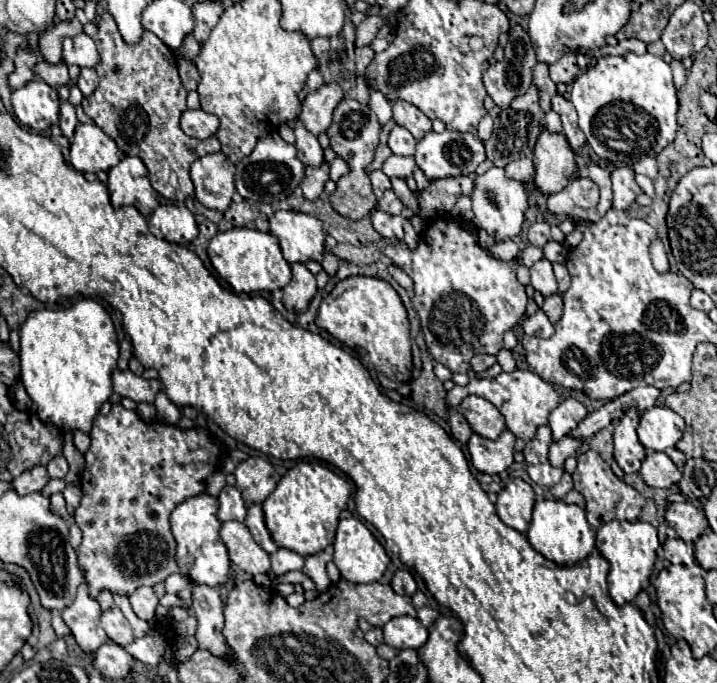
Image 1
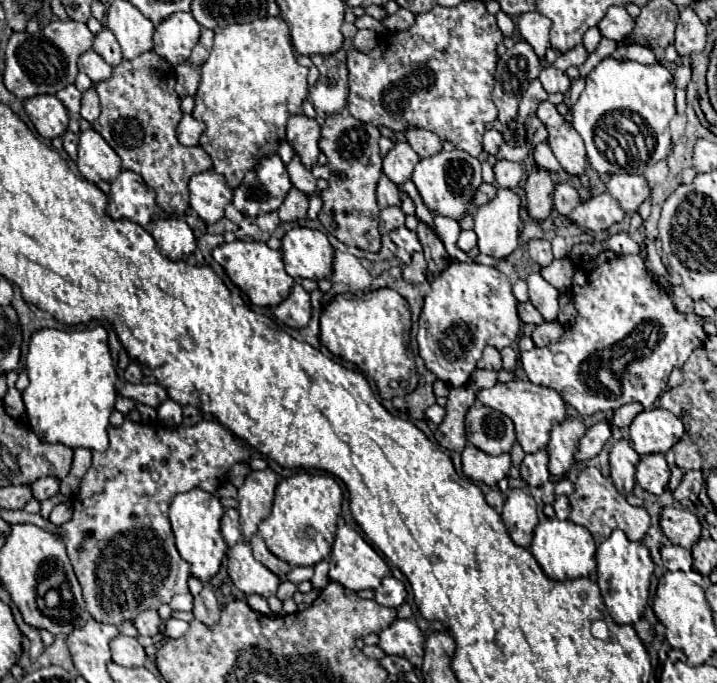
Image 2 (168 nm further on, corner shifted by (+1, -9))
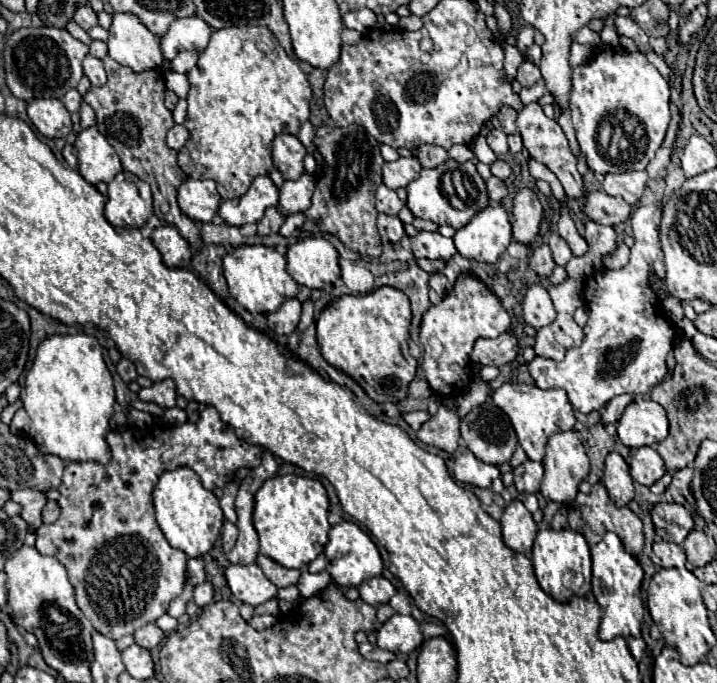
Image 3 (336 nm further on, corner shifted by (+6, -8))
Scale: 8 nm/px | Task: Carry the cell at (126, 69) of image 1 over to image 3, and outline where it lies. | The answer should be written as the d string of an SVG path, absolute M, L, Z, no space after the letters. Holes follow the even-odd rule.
M106 56L102 62L108 74L108 82L104 86L90 88L84 94L84 102L88 102L96 112L98 132L114 146L116 154L120 156L122 168L136 174L142 182L150 184L154 194L154 212L168 224L176 226L188 242L200 240L196 222L190 220L176 202L176 190L182 180L188 178L188 174L178 164L178 152L166 144L166 134L174 126L174 120L172 112L164 106L166 84L162 72L158 68L134 72L132 68L118 64L110 56ZM162 198L170 204L168 214L162 214L160 210Z

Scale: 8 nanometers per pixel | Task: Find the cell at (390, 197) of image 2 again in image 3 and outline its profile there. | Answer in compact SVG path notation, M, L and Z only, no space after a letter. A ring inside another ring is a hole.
M380 184L376 190L376 208L378 212L384 212L384 214L398 214L402 208L402 202L398 200L394 190Z

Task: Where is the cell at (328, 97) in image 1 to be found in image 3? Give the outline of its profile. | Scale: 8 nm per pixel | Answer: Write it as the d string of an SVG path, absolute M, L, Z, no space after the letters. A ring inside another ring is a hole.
M280 134L280 140L274 138L272 158L274 166L284 174L286 180L298 180L304 172L304 144L292 134Z

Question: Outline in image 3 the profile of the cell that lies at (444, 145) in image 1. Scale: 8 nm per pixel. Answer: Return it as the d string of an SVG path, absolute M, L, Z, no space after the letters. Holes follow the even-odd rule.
M446 160L444 164L436 168L422 168L420 176L408 184L408 200L406 206L412 210L414 216L432 220L436 224L448 224L454 228L462 228L470 222L470 218L482 210L482 206L488 206L488 194L484 180L476 172L476 166L472 162L456 162Z

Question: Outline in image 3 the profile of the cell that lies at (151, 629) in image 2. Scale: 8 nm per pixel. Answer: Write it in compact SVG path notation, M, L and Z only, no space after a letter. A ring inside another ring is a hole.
M146 624L146 626L142 626L142 628L138 628L134 632L134 640L142 648L152 650L152 648L156 648L164 640L164 632L156 624Z

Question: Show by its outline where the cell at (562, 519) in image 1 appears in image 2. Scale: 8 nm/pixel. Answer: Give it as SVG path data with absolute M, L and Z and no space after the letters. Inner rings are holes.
M545 519L535 527L535 537L529 547L543 573L553 581L567 581L579 577L591 577L595 573L595 541L585 527L579 527L571 521Z

